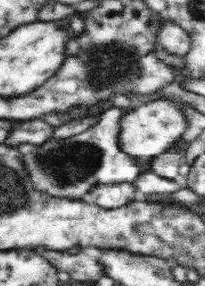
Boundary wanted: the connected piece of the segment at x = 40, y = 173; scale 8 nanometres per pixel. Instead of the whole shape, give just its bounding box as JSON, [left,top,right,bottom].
[22,103,144,198]

